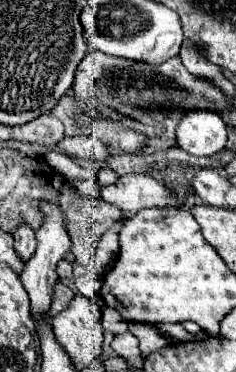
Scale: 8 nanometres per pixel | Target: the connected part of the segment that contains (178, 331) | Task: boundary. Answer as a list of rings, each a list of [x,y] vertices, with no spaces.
[[[159,324],[157,328],[161,328],[163,332],[169,332],[169,334],[175,336],[175,338],[181,338],[181,340],[197,340],[197,338],[203,338],[203,336],[205,336],[203,330],[197,332],[197,334],[191,334],[191,332],[187,332],[181,324]]]

